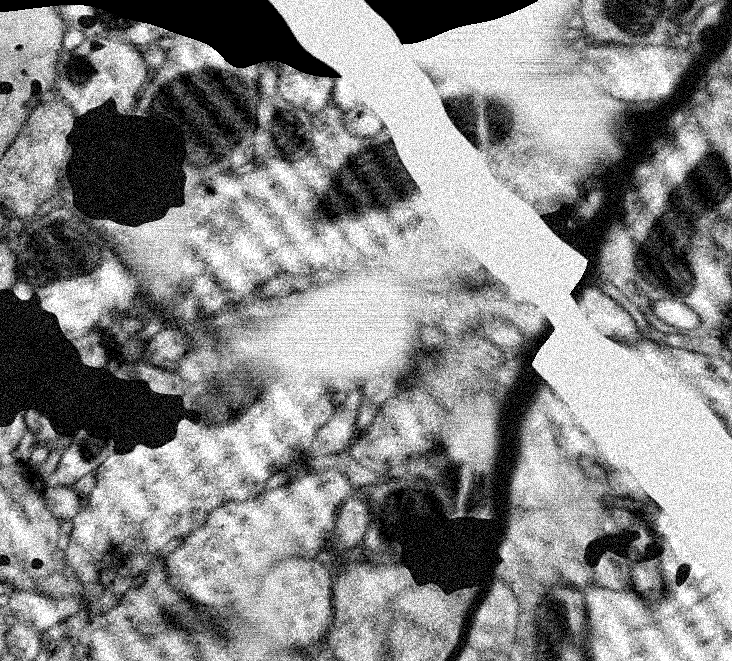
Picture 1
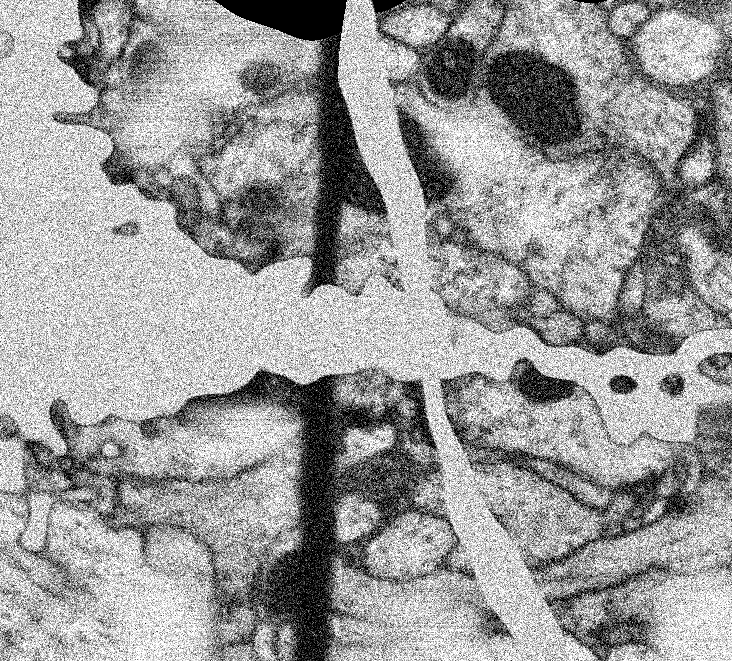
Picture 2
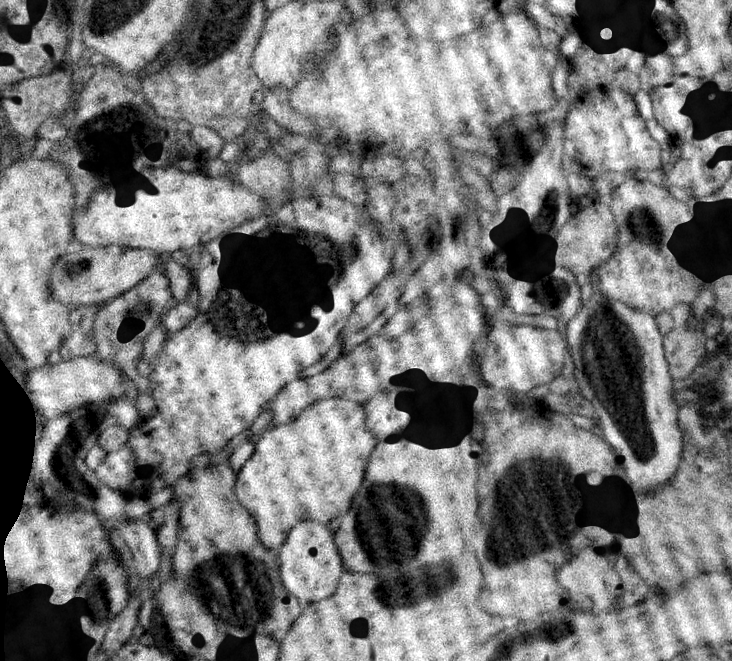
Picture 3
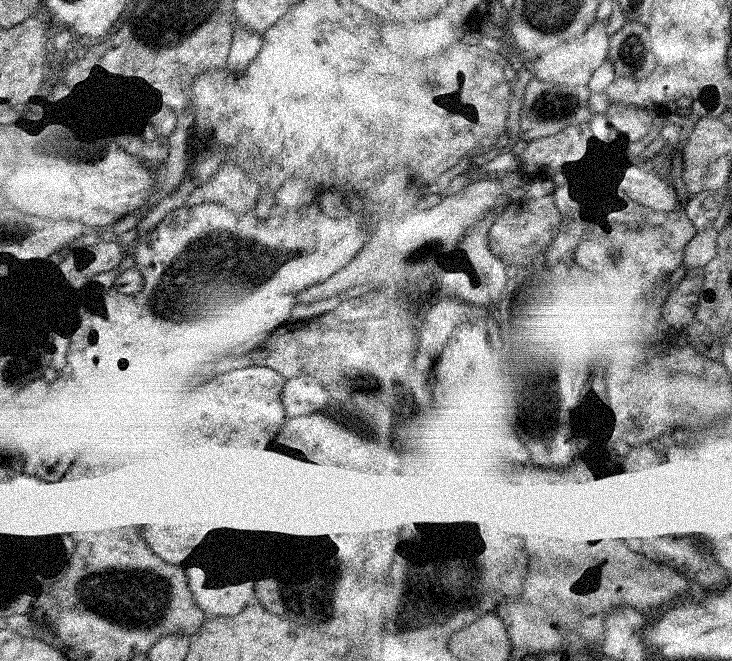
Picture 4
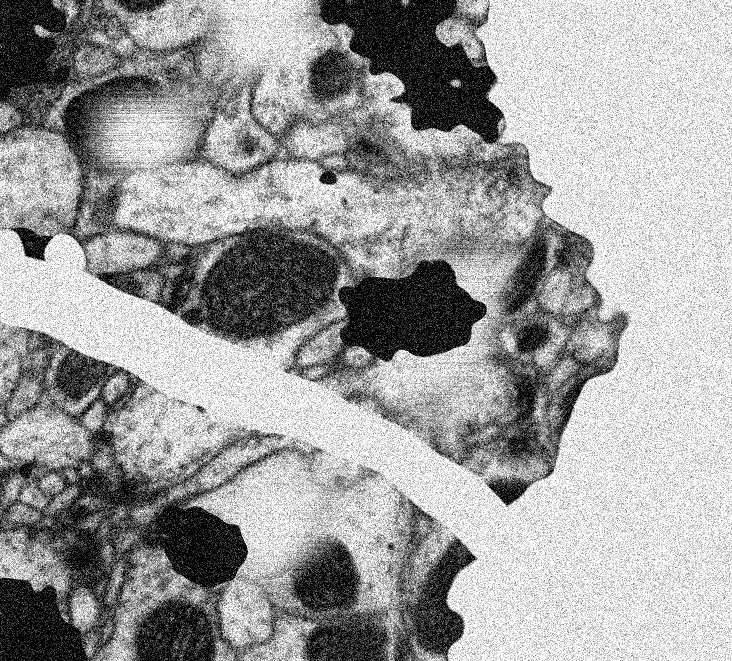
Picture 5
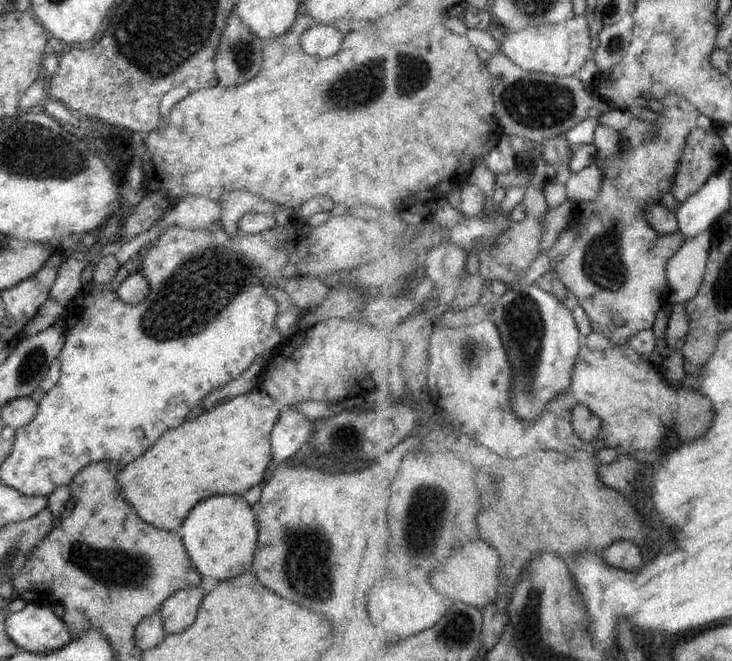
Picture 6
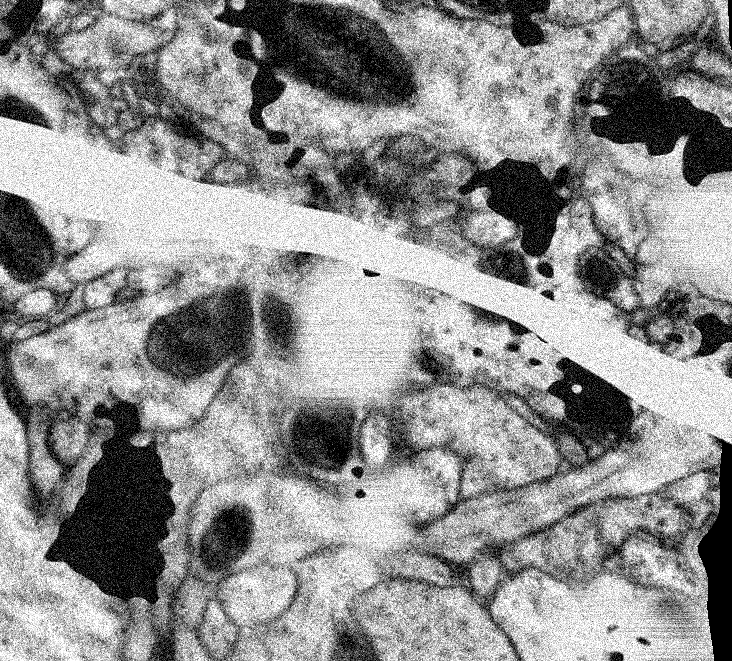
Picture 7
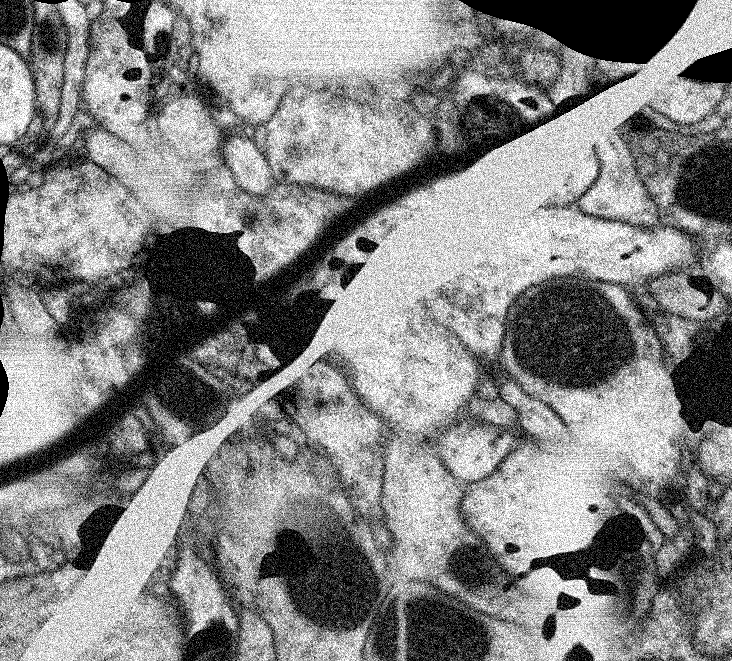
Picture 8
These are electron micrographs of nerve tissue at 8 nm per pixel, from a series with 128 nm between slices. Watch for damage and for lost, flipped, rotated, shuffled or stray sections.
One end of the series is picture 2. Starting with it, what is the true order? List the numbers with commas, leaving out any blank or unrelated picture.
2, 7, 1, 6, 4, 3, 5, 8

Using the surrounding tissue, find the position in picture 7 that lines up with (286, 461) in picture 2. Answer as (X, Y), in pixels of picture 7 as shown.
(233, 400)

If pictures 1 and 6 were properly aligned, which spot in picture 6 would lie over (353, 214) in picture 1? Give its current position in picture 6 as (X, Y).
(303, 139)

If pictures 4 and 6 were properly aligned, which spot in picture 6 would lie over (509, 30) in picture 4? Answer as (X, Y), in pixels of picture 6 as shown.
(495, 15)

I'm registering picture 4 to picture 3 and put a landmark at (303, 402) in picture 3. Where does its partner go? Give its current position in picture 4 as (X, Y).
(231, 368)

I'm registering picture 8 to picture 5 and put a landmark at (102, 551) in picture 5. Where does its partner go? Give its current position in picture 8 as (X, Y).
(729, 582)

